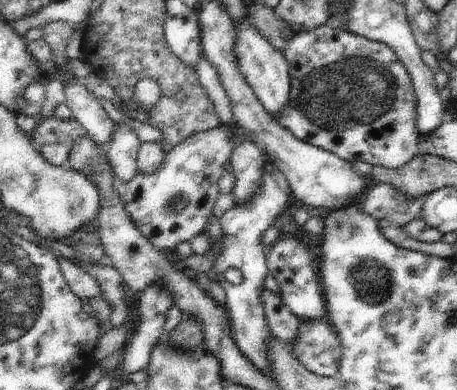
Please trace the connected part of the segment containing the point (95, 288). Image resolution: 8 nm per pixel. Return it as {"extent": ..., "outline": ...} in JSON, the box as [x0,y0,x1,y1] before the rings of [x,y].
{"extent":[59,256,101,300],"outline":[[[61,256],[59,258],[59,266],[63,270],[63,276],[67,278],[67,284],[71,286],[71,292],[81,298],[81,300],[89,300],[89,298],[95,298],[101,294],[101,282],[89,274],[83,266],[79,264],[73,264],[71,260],[65,260]]]}

